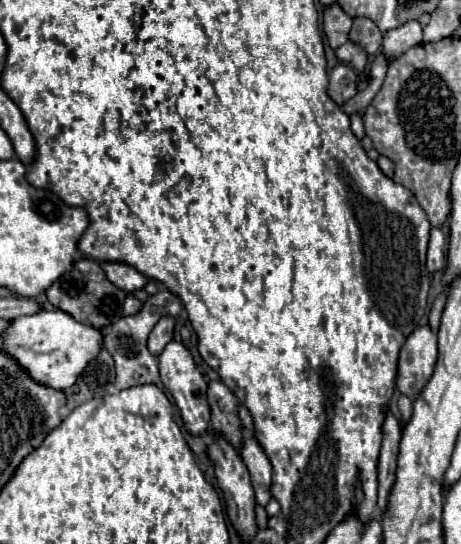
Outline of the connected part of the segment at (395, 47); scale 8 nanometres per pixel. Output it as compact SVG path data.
M416 19L406 21L404 25L390 29L384 33L384 43L382 43L382 51L390 57L396 59L400 53L408 51L414 45L422 43L422 27Z

